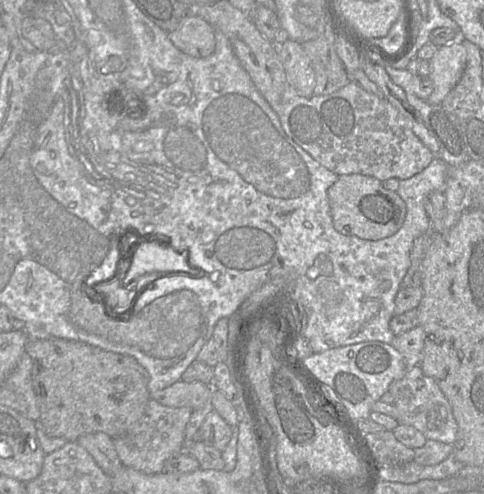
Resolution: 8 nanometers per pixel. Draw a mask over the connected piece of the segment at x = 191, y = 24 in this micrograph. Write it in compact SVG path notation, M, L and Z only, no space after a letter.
M189 13L168 35L180 51L195 58L206 58L216 48L215 28L196 14Z

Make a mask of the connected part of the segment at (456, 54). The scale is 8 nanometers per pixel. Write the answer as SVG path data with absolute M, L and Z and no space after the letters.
M461 37L440 46L429 61L431 72L428 77L432 80L434 89L427 102L438 105L459 82L466 67L467 51Z

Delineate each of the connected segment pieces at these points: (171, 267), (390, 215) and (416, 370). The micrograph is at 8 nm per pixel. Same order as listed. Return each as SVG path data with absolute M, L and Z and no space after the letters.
M142 241L134 247L136 251L129 258L130 266L120 280L120 288L133 280L151 272L188 273L196 275L197 269L191 267L187 252L178 252L159 241Z
M364 174L339 175L328 189L334 228L343 235L380 240L395 234L406 216L406 204L396 191L388 190L381 180Z
M420 365L408 369L402 379L394 381L388 390L394 398L398 424L409 425L420 431L427 440L453 445L456 441L458 424L452 407L437 383L422 372Z

